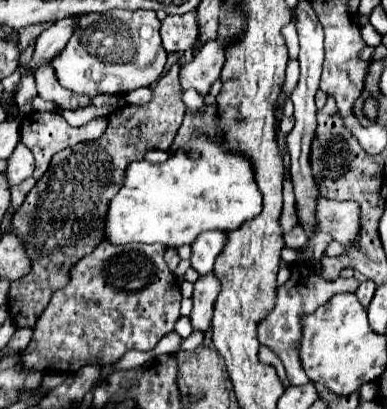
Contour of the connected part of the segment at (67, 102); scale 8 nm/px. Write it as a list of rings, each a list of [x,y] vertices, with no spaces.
[[[52,62],[40,64],[34,70],[34,78],[36,78],[36,86],[38,86],[38,96],[42,100],[50,100],[60,108],[68,108],[68,110],[76,110],[76,108],[84,108],[90,106],[92,98],[90,96],[82,96],[82,94],[74,94],[68,88],[60,86],[56,72],[52,68]]]

